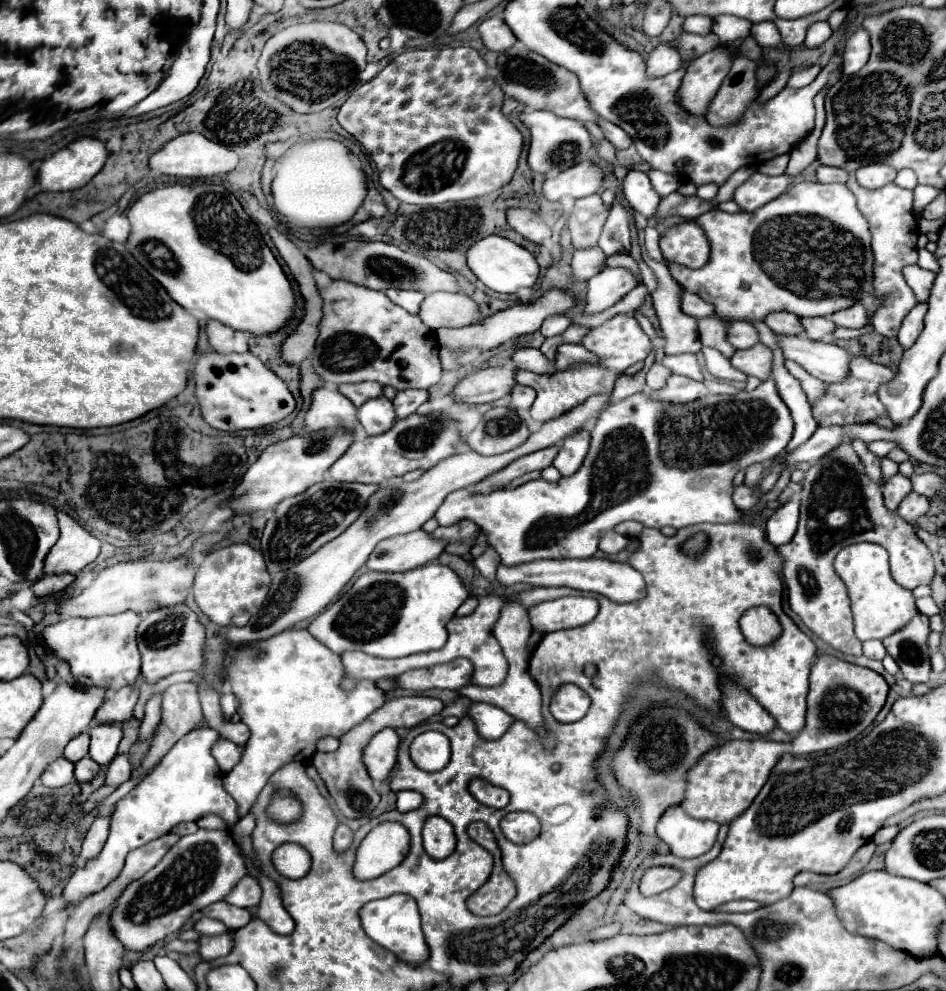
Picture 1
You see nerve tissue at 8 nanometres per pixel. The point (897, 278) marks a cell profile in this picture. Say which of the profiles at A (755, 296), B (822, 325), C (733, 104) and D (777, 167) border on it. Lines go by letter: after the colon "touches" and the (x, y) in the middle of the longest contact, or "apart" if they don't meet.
A: touches (870, 237)
B: apart
C: apart
D: apart

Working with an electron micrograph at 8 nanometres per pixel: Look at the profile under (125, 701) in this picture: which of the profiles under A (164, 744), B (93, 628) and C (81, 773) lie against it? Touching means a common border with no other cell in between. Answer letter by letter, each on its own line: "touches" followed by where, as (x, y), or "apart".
A: apart
B: touches (125, 685)
C: apart

